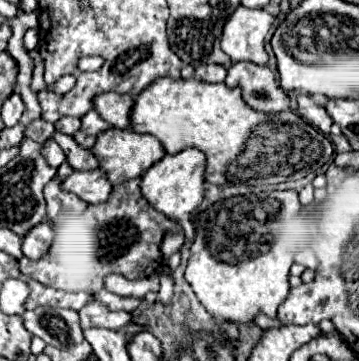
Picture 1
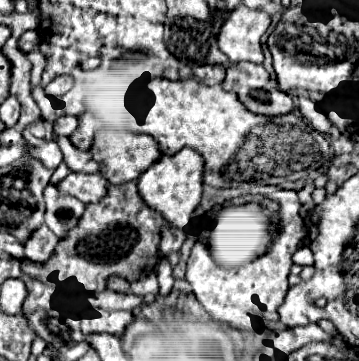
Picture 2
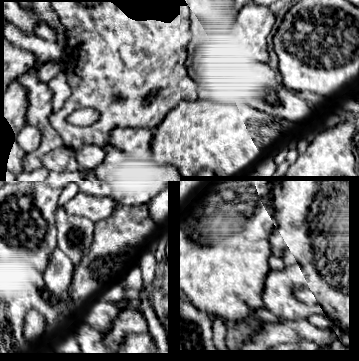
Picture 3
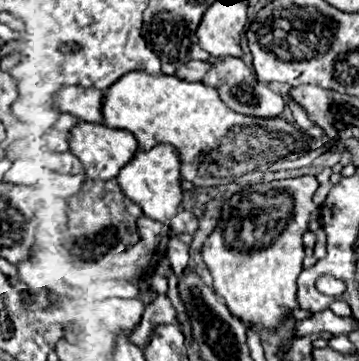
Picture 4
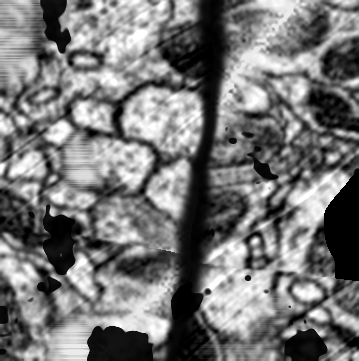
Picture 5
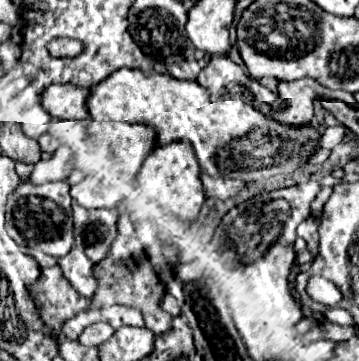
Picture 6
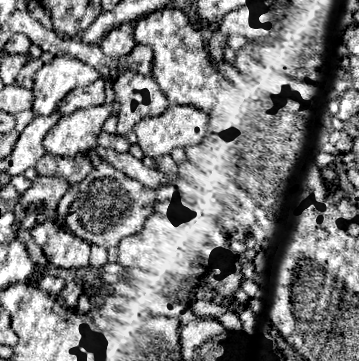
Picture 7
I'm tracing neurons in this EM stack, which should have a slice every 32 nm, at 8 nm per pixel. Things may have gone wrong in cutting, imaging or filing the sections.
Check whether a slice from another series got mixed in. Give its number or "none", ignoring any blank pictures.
7

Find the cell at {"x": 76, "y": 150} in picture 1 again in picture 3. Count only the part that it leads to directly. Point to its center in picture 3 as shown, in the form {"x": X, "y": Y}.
{"x": 95, "y": 186}

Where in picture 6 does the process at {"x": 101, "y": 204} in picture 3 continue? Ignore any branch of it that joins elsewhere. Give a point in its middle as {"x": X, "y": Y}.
{"x": 90, "y": 192}

